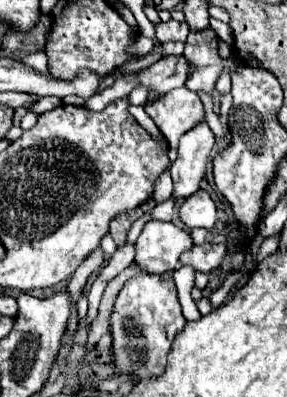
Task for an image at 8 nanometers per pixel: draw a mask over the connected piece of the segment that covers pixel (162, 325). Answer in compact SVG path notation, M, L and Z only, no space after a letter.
M156 274L130 278L120 290L110 314L114 368L120 374L132 376L134 380L158 378L166 366L166 356L172 348L172 342L184 326L186 318L182 316L176 286L172 280L164 282Z

